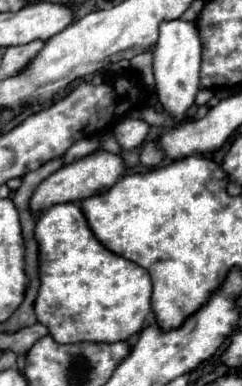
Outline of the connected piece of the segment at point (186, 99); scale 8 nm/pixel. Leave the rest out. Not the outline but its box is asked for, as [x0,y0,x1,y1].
[153,20,201,118]

